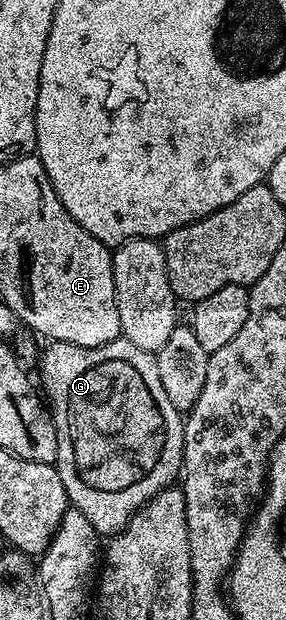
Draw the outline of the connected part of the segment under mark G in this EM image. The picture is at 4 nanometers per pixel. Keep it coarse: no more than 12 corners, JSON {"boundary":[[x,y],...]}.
{"boundary":[[51,341],[66,501],[121,534],[182,468],[158,359]]}

